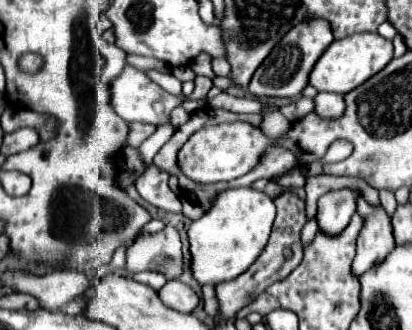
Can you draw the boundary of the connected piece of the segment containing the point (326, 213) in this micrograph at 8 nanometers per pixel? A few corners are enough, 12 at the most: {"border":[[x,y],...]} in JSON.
{"border":[[350,188],[324,194],[316,214],[330,238],[348,226],[358,194]]}

